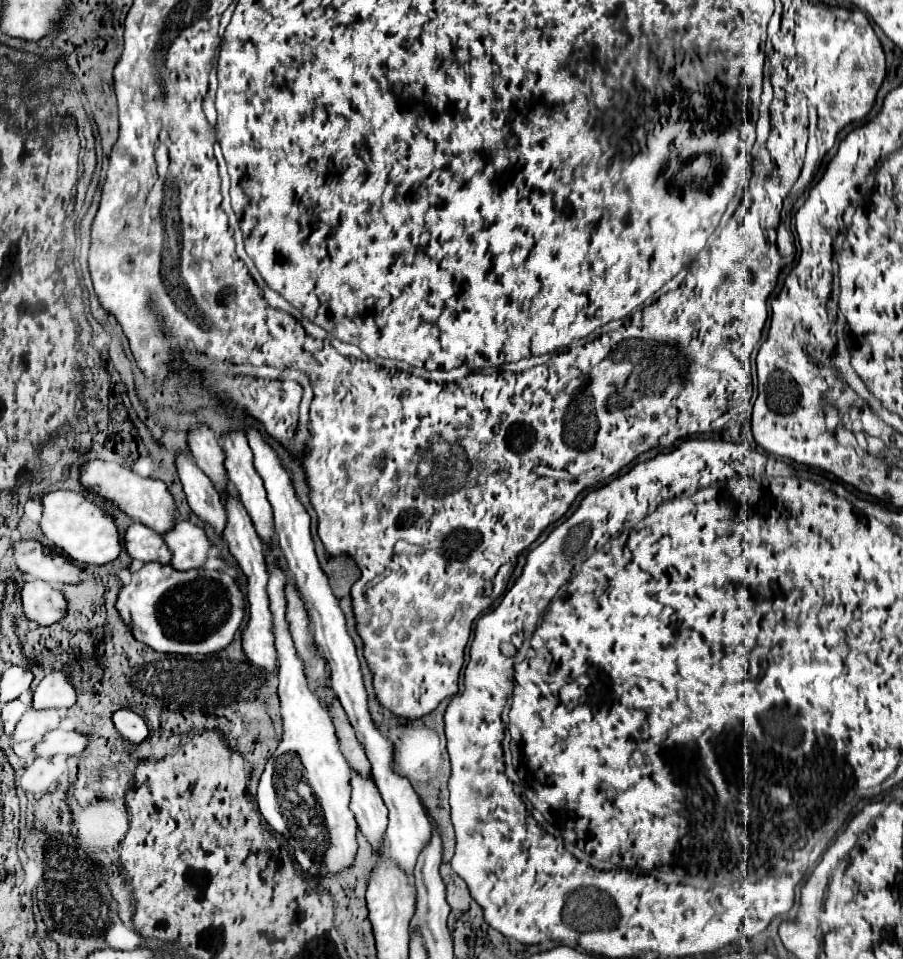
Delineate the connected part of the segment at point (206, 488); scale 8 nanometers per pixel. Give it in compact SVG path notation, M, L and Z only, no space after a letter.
M187 451L175 453L175 467L179 479L183 483L183 491L187 495L189 507L207 523L215 527L217 533L223 533L225 527L225 511L221 507L221 497L215 491L213 481L197 467L193 457Z

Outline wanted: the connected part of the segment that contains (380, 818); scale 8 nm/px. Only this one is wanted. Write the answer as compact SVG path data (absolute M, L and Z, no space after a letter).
M351 769L351 811L355 813L357 825L361 833L369 839L373 845L373 851L377 851L385 843L385 827L387 827L387 807L381 799L381 793L377 791L375 779L365 777Z

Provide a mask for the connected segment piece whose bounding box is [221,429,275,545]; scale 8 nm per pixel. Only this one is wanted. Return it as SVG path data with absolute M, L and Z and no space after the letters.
M229 431L229 433L223 433L221 435L221 447L225 451L225 471L229 475L229 481L235 485L237 493L239 493L239 499L243 503L243 507L247 509L247 513L251 515L253 519L253 525L261 537L261 541L265 545L273 543L275 541L275 531L273 531L273 511L269 507L269 501L267 501L267 495L265 495L265 487L261 483L261 477L257 475L255 467L253 467L253 453L251 453L251 447L247 445L247 437L243 431Z

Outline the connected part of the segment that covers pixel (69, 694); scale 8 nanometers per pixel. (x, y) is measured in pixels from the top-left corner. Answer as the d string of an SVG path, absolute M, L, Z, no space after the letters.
M51 671L33 693L35 709L51 709L51 707L71 707L77 697L77 687L71 683L65 671Z

